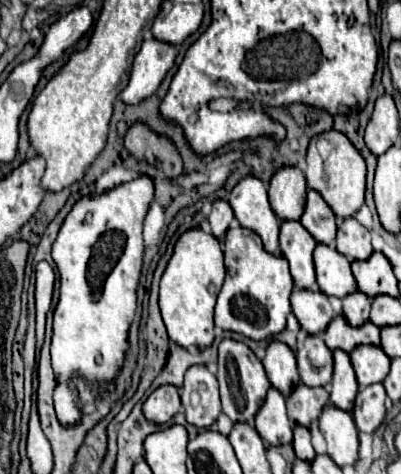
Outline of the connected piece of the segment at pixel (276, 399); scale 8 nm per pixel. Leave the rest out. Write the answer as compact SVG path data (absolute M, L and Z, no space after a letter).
M271 387L263 407L255 415L255 429L267 445L283 445L293 441L293 423L287 419L285 397Z

